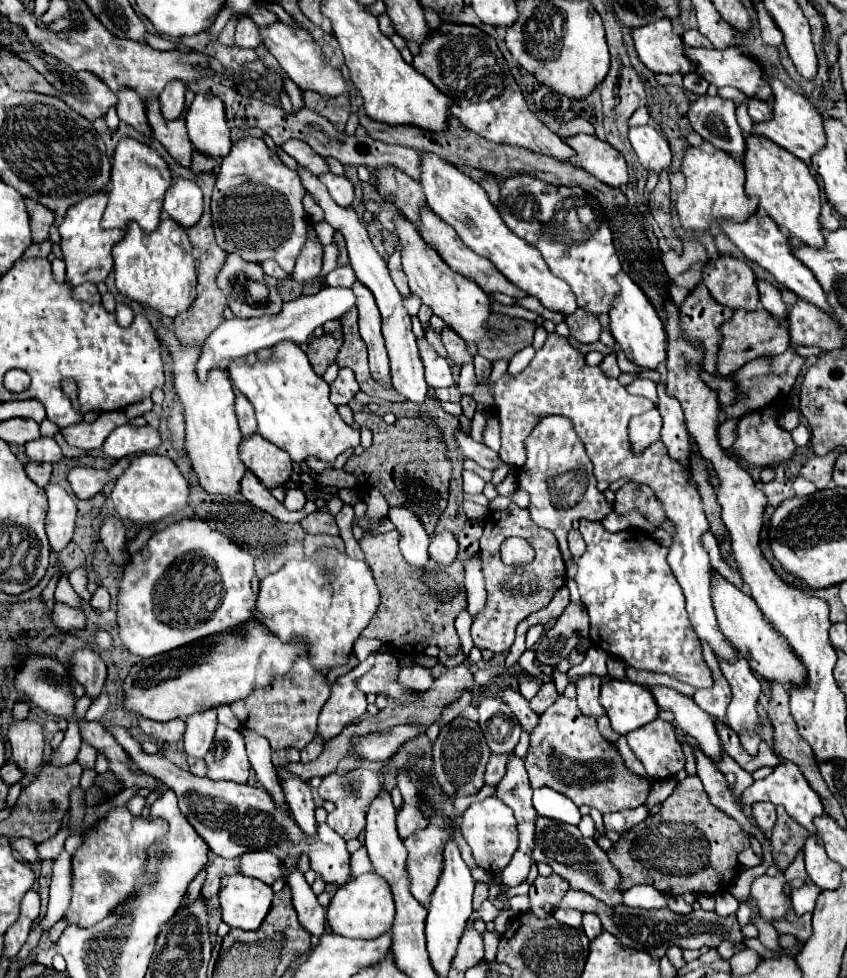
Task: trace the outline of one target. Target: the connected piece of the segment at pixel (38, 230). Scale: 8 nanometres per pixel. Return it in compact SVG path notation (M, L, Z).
M25 200L25 206L29 212L29 220L31 220L33 242L45 242L49 238L49 228L55 220L55 214L49 208L45 208L33 200Z

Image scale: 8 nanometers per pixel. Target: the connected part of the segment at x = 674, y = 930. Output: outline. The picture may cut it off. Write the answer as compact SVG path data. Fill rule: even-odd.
M569 890L563 896L563 900L557 904L557 909L599 912L597 916L603 922L603 930L617 936L625 946L635 948L635 950L643 950L655 958L663 958L669 946L701 950L701 948L717 948L723 940L737 944L745 938L735 916L721 918L719 914L705 912L705 910L693 910L689 914L677 914L677 912L671 912L669 908L663 908L663 910L643 910L643 908L629 908L629 906L609 908L609 906L601 904L601 900L597 900L585 892L577 892L577 890Z

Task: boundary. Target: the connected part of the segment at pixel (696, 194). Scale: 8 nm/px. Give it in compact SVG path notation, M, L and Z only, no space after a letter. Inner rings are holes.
M709 142L701 146L691 146L683 158L683 174L687 180L687 190L679 192L677 196L677 212L681 216L681 224L685 230L703 232L711 230L719 224L721 218L735 218L745 220L751 212L757 210L757 198L747 196L745 192L745 168L743 162L735 160L731 154L715 148Z

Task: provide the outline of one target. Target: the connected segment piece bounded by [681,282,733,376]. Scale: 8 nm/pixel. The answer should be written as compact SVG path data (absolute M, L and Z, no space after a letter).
M699 282L681 306L681 326L683 334L691 342L699 342L705 346L703 370L711 376L717 374L717 352L723 340L721 326L733 316L733 308L721 306L709 294L703 282Z

